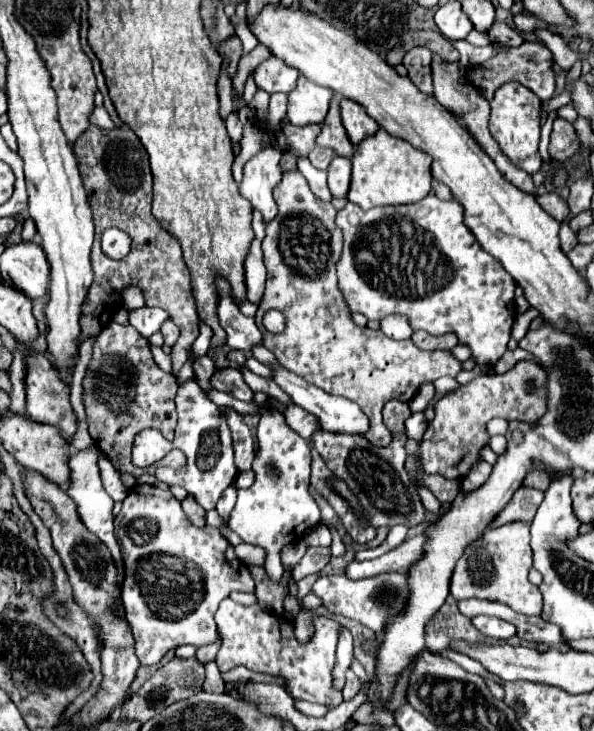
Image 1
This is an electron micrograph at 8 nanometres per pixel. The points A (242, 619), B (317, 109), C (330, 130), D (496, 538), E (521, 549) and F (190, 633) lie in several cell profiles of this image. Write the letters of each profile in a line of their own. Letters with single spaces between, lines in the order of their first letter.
A
B
C
D E
F

